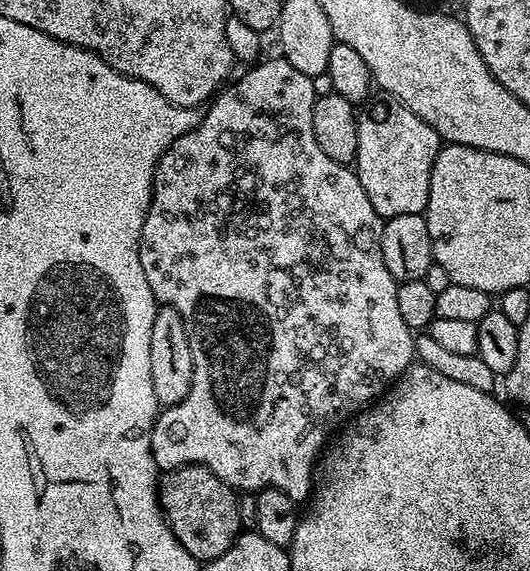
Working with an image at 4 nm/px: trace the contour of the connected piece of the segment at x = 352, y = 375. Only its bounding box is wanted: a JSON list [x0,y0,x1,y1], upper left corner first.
[140,55,414,503]

